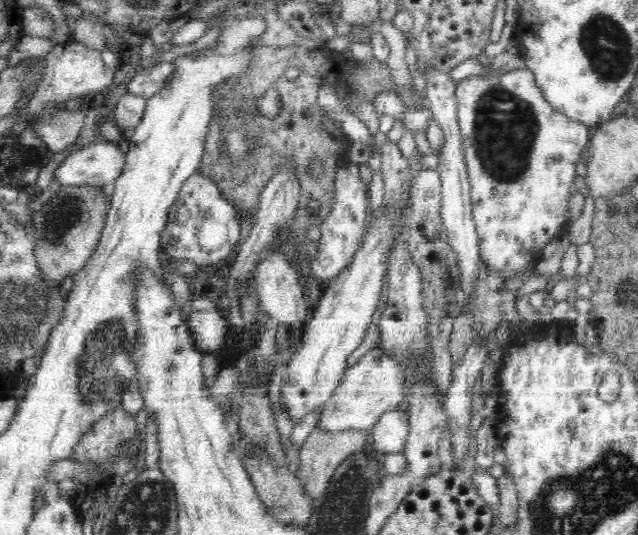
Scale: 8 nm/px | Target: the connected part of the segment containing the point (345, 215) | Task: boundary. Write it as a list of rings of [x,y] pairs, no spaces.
[[[348,161],[345,167],[339,168],[335,177],[335,194],[332,210],[326,220],[320,224],[321,235],[317,255],[311,258],[311,270],[315,276],[315,283],[333,280],[354,258],[356,250],[360,248],[366,229],[366,209],[369,208],[369,193],[367,186],[360,177],[359,165]]]

